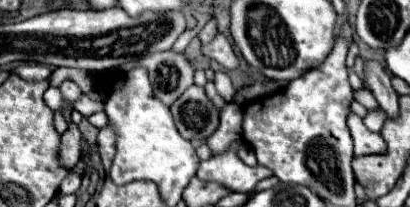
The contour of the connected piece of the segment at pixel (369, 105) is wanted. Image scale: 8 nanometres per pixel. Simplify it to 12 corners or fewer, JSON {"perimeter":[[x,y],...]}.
{"perimeter":[[368,89],[354,91],[354,99],[366,109],[376,109],[378,103]]}

